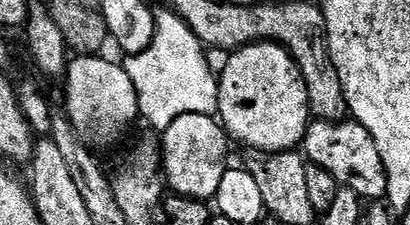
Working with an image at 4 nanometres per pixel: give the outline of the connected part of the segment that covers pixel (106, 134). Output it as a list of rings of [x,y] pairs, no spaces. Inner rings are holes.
[[[76,56],[68,63],[68,72],[62,79],[64,85],[63,113],[67,114],[80,137],[88,143],[89,147],[112,146],[135,122],[140,118],[140,105],[138,92],[134,92],[134,84],[125,72],[119,61],[111,62],[105,56]]]

